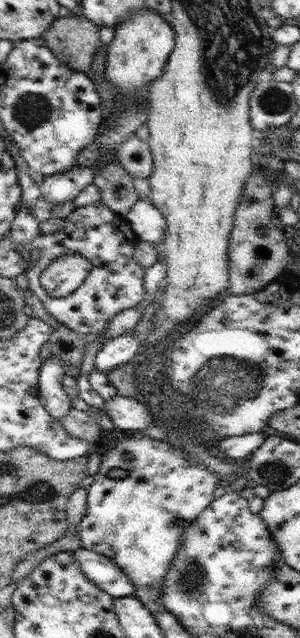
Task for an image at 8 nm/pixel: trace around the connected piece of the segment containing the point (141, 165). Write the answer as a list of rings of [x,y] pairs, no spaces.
[[[132,134],[113,155],[132,177],[148,178],[154,170],[149,142]]]

